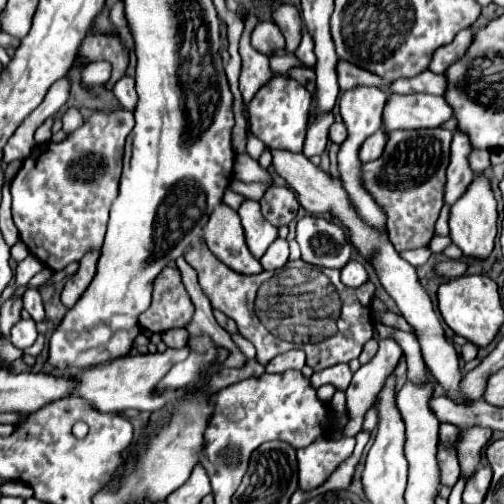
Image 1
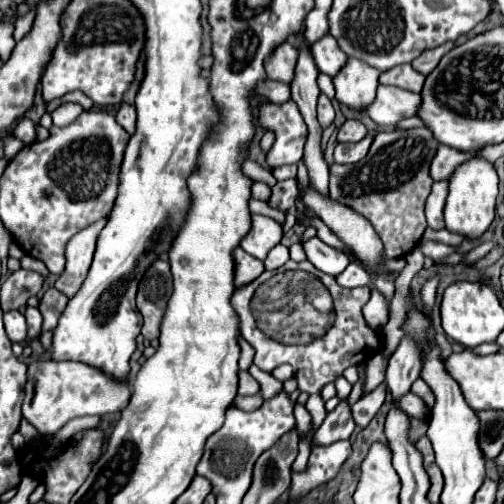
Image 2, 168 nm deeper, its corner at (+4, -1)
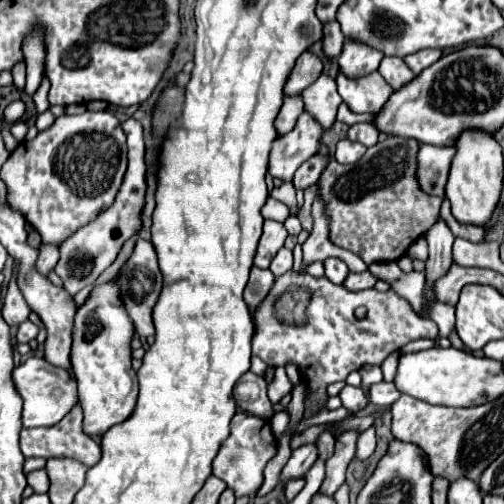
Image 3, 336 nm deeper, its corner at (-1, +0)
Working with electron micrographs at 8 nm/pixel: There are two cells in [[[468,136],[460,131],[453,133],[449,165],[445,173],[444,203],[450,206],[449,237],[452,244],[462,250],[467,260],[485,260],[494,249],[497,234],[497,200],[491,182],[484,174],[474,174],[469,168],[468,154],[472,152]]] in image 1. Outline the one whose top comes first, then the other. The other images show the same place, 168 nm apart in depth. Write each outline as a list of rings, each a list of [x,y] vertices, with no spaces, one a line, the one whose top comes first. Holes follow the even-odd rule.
[[[460,131],[453,133],[449,165],[445,173],[444,203],[451,206],[464,194],[469,182],[474,178],[469,168],[468,154],[472,152],[468,136]]]
[[[474,174],[464,194],[450,206],[448,218],[449,237],[452,244],[462,250],[463,258],[467,260],[485,260],[494,249],[497,234],[498,211],[497,200],[491,182],[484,174]]]

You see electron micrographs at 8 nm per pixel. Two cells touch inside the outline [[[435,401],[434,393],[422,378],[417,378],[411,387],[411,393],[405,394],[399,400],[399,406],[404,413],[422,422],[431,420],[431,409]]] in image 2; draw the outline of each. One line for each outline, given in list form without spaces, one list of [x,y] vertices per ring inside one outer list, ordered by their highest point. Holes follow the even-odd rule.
[[[417,378],[415,382],[413,382],[411,387],[411,393],[416,394],[416,396],[420,396],[422,401],[426,402],[426,405],[429,409],[433,409],[433,404],[435,401],[434,393],[422,378]]]
[[[414,393],[405,394],[399,400],[399,406],[409,417],[412,416],[412,418],[427,423],[431,420],[431,409],[428,408],[426,402],[422,401],[420,396],[416,396]]]

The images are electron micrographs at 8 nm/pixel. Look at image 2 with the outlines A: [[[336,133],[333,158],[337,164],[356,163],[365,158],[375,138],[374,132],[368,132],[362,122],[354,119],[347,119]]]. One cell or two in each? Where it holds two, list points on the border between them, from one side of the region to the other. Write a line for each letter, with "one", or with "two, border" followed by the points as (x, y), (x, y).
A: two, border (368, 132), (357, 141), (337, 143)

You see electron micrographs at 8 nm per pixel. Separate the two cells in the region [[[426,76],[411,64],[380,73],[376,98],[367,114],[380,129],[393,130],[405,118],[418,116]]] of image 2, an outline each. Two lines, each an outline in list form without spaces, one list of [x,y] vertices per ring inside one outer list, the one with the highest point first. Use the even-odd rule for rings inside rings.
[[[411,64],[395,66],[394,69],[381,72],[379,76],[379,85],[395,86],[412,93],[421,93],[425,81],[426,76],[416,71]]]
[[[379,85],[376,98],[367,108],[367,114],[380,129],[393,130],[405,118],[418,116],[421,105],[421,93],[395,86]]]

